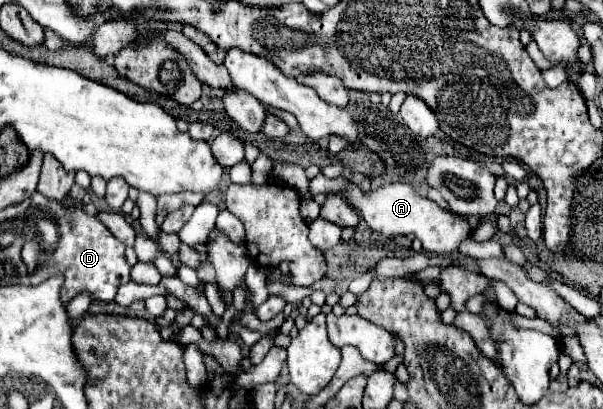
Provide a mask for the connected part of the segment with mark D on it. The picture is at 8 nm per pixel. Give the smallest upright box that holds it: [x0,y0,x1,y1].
[29,193,129,303]

